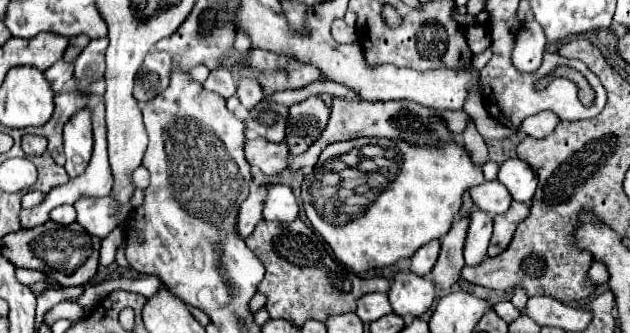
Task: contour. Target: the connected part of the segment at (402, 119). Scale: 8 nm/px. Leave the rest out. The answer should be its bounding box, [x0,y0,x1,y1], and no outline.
[291,99,453,171]

